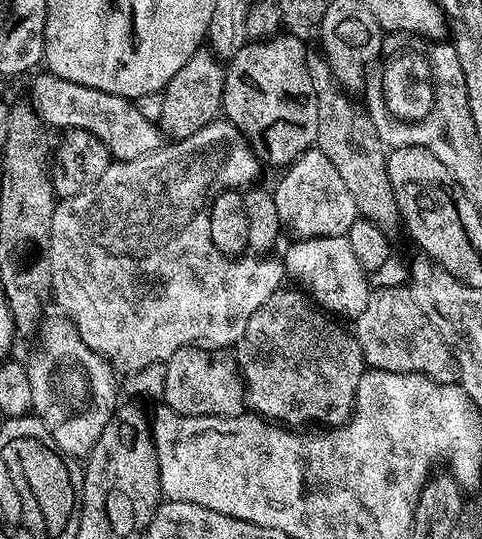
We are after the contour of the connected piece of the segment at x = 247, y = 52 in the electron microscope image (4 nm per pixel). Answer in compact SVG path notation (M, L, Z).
M280 32L270 38L248 41L231 55L223 76L221 110L226 121L232 122L247 139L260 163L272 162L278 168L286 167L312 149L317 136L317 96L307 67L309 49L299 38L302 37L291 32Z

